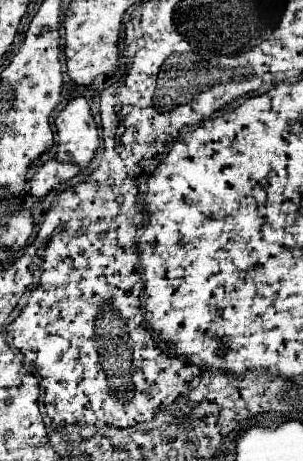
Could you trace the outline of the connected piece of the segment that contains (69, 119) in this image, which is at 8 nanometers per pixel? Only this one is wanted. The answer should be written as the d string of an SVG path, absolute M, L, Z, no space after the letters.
M84 97L72 99L54 121L58 133L56 159L86 169L98 149L98 129Z

